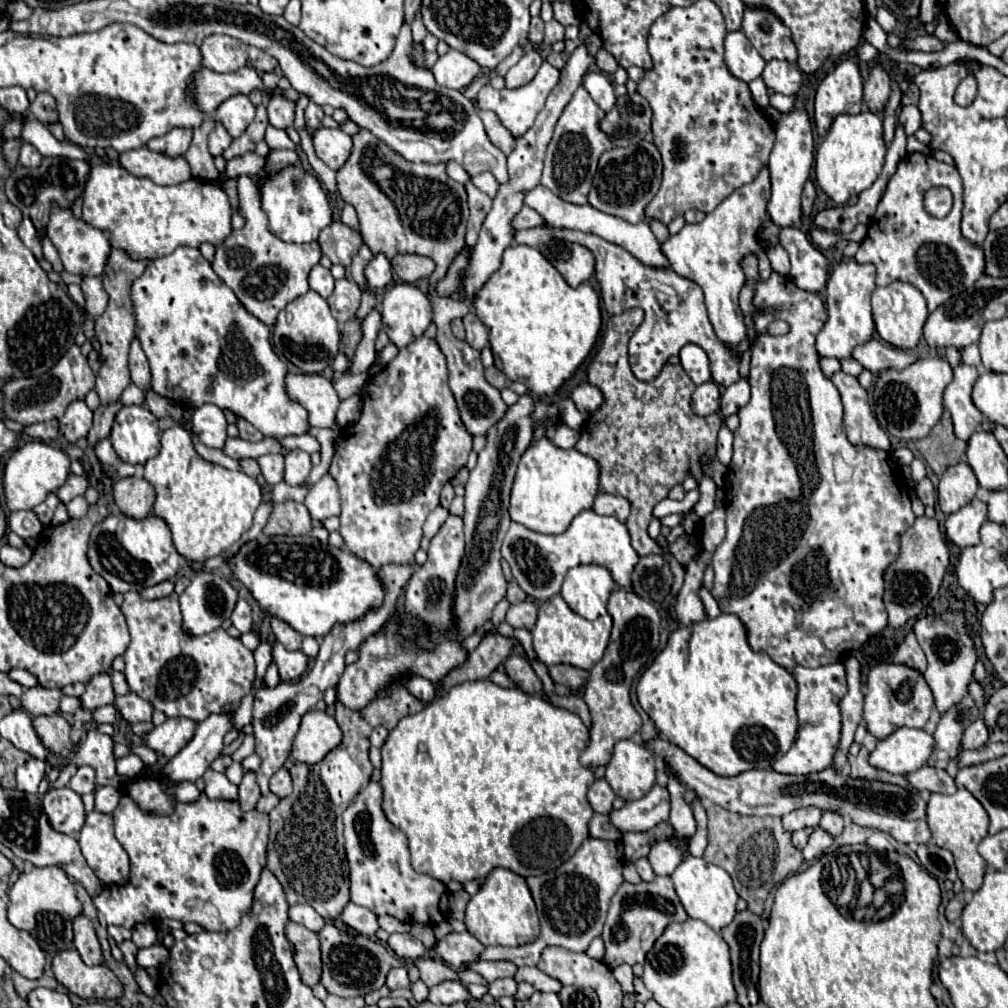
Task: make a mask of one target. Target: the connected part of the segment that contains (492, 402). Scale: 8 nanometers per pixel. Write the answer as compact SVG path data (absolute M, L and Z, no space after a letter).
M432 295L430 297L432 301L432 307L434 307L434 323L438 327L438 335L436 335L436 341L438 345L442 347L442 353L446 355L448 359L448 371L450 371L450 387L454 397L456 397L456 403L458 403L458 409L460 409L460 415L462 415L462 421L466 425L466 429L472 433L472 435L486 435L486 431L504 415L506 411L506 403L502 401L500 397L500 391L496 387L492 387L486 379L484 379L484 367L482 367L482 359L480 359L480 351L472 349L466 341L460 341L452 335L450 331L450 321L456 319L456 317L466 317L470 313L470 305L468 303L458 303L450 297L436 297Z

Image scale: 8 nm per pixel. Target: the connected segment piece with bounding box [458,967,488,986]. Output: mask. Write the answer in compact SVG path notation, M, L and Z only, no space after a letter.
M462 967L462 969L458 971L458 977L460 977L460 981L462 981L462 983L466 983L466 985L468 985L468 983L484 983L484 985L488 986L487 981L484 981L478 973L470 971L468 967Z

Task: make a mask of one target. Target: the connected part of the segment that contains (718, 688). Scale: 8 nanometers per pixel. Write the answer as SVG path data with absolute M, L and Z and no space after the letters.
M720 613L716 619L704 619L694 627L678 627L670 633L666 647L652 665L640 675L636 695L642 709L654 721L666 739L694 757L716 775L730 777L750 769L768 771L794 743L798 731L794 677L776 665L766 653L756 653L746 641L746 629L736 615Z

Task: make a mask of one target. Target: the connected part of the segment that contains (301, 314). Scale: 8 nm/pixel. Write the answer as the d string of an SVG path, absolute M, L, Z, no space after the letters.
M308 291L306 295L300 295L298 299L290 301L278 313L272 341L276 353L286 357L304 373L324 373L340 351L340 327L332 317L326 299L322 299L316 291Z

